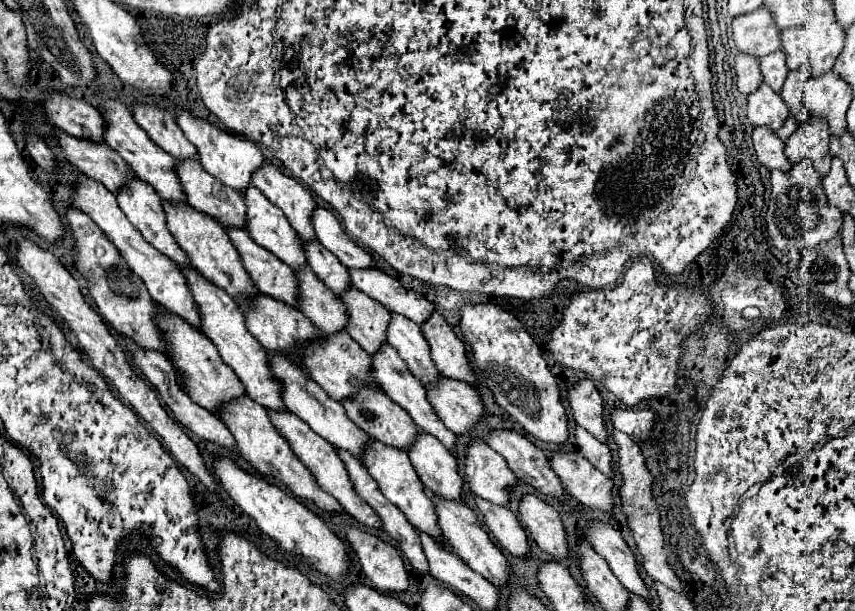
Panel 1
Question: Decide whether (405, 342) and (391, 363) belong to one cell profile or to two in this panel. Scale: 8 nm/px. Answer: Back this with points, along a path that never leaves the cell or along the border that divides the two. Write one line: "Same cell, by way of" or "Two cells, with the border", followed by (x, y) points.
Two cells, with the border (387, 344), (396, 349), (397, 354), (400, 354), (400, 357), (408, 364), (412, 375), (425, 386)

